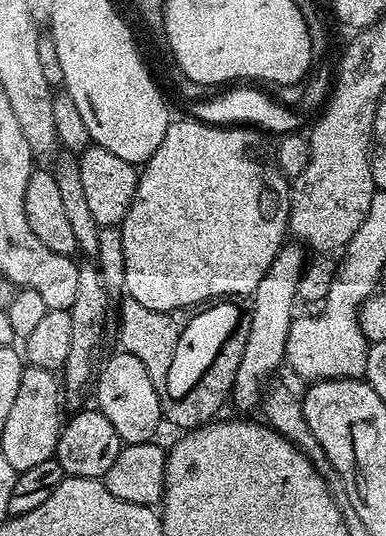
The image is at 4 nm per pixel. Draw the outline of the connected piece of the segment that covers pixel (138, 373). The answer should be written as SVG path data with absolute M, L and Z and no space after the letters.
M116 352L116 355L103 366L104 363L99 367L94 378L94 390L96 386L95 409L100 410L102 416L106 416L106 420L110 420L110 424L114 424L114 432L118 432L121 443L142 444L153 441L157 437L155 434L160 422L162 426L162 399L158 396L158 392L154 392L154 380L150 380L146 367L142 365L142 360L138 360L138 356Z

